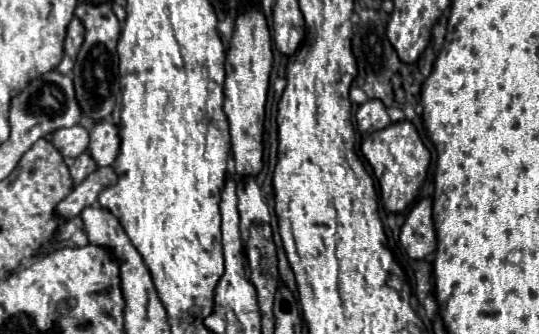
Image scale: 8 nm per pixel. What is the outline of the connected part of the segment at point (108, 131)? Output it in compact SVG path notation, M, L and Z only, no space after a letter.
M105 120L105 124L95 124L91 130L91 142L89 142L89 154L97 162L97 166L111 166L119 152L119 136L117 126Z

